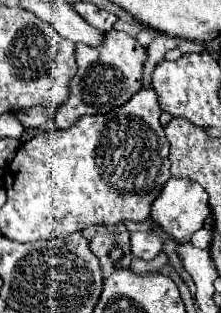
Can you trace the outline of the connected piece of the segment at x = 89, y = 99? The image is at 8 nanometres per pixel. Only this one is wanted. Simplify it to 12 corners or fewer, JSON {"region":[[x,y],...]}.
{"region":[[116,29],[102,47],[76,45],[68,129],[110,113],[142,87],[146,49]]}

